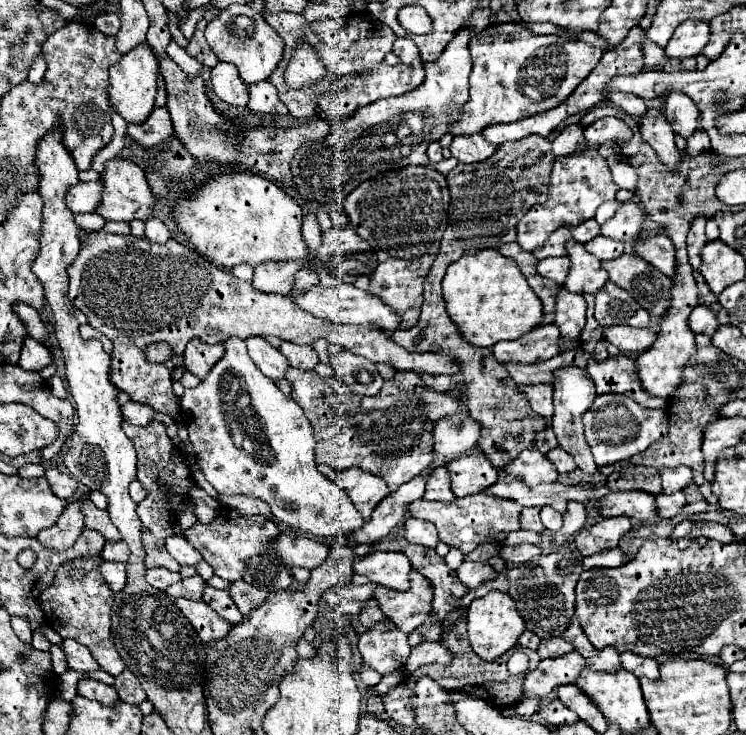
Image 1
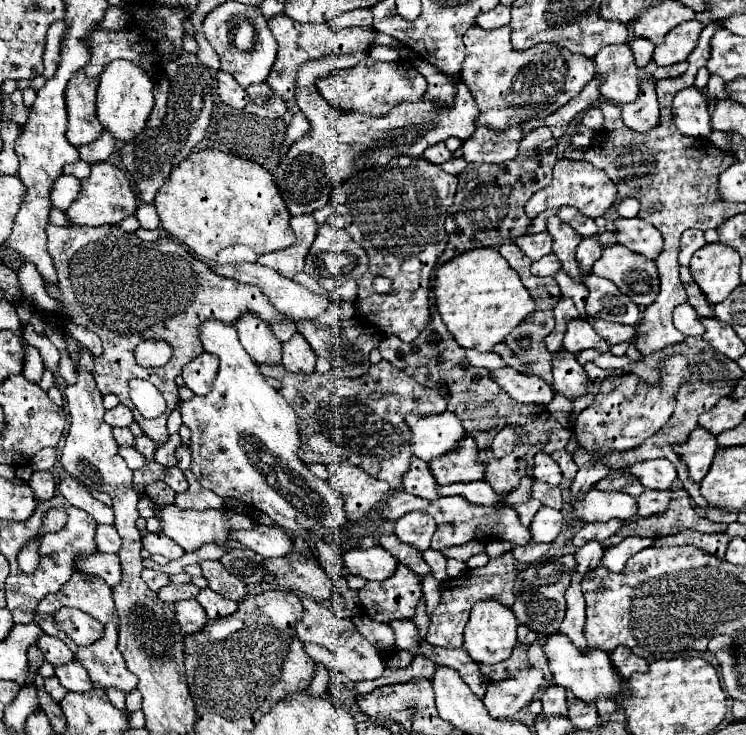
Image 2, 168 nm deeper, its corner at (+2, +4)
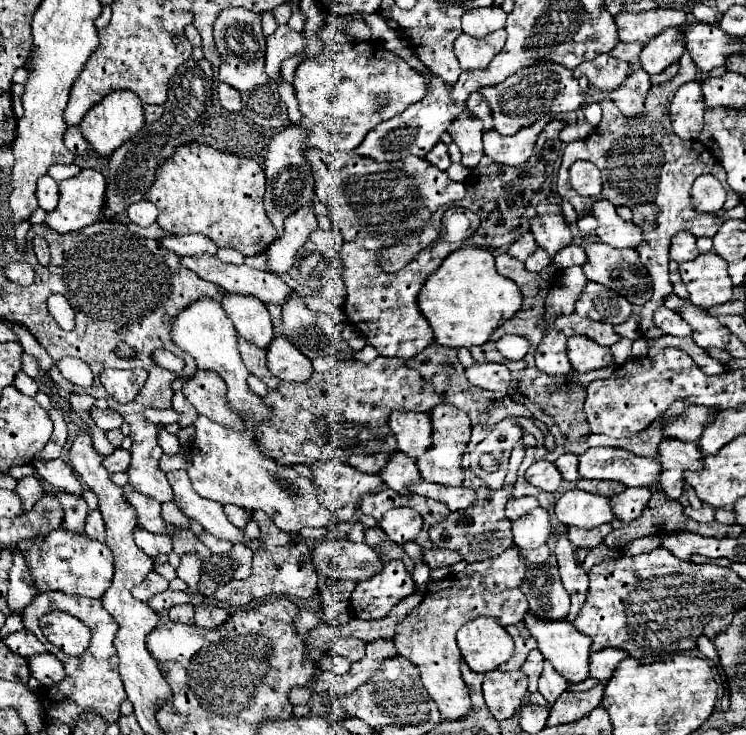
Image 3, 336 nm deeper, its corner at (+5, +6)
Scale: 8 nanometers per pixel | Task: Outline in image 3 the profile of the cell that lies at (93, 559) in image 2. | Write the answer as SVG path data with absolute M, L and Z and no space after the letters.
M65 529L51 531L43 541L25 541L19 545L25 551L27 563L33 571L39 591L65 591L69 595L81 597L101 597L113 581L113 555L105 543L93 541L87 535L67 533Z

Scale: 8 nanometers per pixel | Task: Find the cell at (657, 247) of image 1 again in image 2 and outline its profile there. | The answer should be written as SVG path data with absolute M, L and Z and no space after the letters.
M634 217L634 219L616 219L614 227L616 227L616 239L620 245L648 259L656 259L660 255L662 235L654 225Z

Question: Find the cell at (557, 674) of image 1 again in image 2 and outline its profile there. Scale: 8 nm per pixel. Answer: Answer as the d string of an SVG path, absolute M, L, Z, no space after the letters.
M538 669L516 671L508 679L488 685L484 705L494 719L512 719L524 705L540 697L542 685L544 675Z

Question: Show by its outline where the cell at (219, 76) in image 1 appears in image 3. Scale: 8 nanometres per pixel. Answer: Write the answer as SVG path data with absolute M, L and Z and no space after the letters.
M219 83L219 101L221 101L221 105L225 107L225 109L229 109L229 111L241 111L241 93L237 91L237 89L233 89L231 85L227 85L227 83Z

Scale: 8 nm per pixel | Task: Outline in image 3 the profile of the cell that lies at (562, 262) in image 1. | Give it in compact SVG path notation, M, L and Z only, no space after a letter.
M537 249L537 253L533 253L527 261L525 261L525 267L529 269L529 271L535 271L535 273L539 273L539 271L543 271L547 265L551 263L551 259L549 259L549 255L543 251L543 249Z

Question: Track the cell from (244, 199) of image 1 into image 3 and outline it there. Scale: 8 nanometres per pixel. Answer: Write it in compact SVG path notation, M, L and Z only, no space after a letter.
M199 143L177 149L147 191L147 199L159 209L157 223L163 231L175 235L201 233L215 241L217 247L233 247L243 255L263 253L277 239L277 231L265 213L263 197L265 171L259 163Z

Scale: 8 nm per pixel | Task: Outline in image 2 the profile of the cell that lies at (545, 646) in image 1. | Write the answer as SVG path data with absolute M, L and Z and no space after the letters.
M536 639L536 641L530 645L530 649L528 649L528 663L544 673L544 683L548 685L548 681L552 679L552 673L550 673L550 669L548 669L548 659L546 659L546 655L544 655L544 651L542 651L542 645L544 645L542 639Z

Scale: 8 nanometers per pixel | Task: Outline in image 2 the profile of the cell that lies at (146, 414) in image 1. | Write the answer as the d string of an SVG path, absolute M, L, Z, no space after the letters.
M116 405L104 413L104 421L110 427L128 427L132 423L132 411L126 405Z

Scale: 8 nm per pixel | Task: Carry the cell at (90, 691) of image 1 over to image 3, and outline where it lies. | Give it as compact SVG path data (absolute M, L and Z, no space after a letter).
M43 653L37 657L29 657L29 669L31 675L43 685L51 687L65 679L65 667L53 653Z

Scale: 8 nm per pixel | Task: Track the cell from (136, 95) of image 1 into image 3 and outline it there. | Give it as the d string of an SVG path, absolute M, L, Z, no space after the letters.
M115 89L107 93L99 103L95 103L83 117L79 129L85 135L85 139L91 143L93 151L97 155L109 157L121 143L131 139L145 123L145 113L143 113L143 103L137 93L129 89Z

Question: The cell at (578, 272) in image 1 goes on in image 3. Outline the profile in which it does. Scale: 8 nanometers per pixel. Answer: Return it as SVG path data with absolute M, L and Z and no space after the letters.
M545 213L537 215L531 223L531 233L535 235L535 241L541 249L549 253L549 257L555 257L557 251L567 247L571 243L571 229L561 217L561 213Z

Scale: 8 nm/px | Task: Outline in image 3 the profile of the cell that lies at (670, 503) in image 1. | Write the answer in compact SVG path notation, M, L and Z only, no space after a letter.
M645 487L625 489L623 493L611 497L617 519L621 519L625 523L631 523L633 519L637 519L643 513L643 509L647 507L649 499L651 499L651 491L645 489Z

